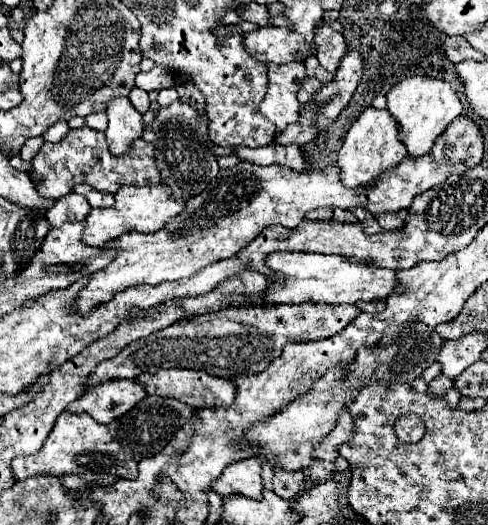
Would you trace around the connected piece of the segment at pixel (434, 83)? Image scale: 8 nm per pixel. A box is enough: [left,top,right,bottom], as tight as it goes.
[387,77,463,157]

